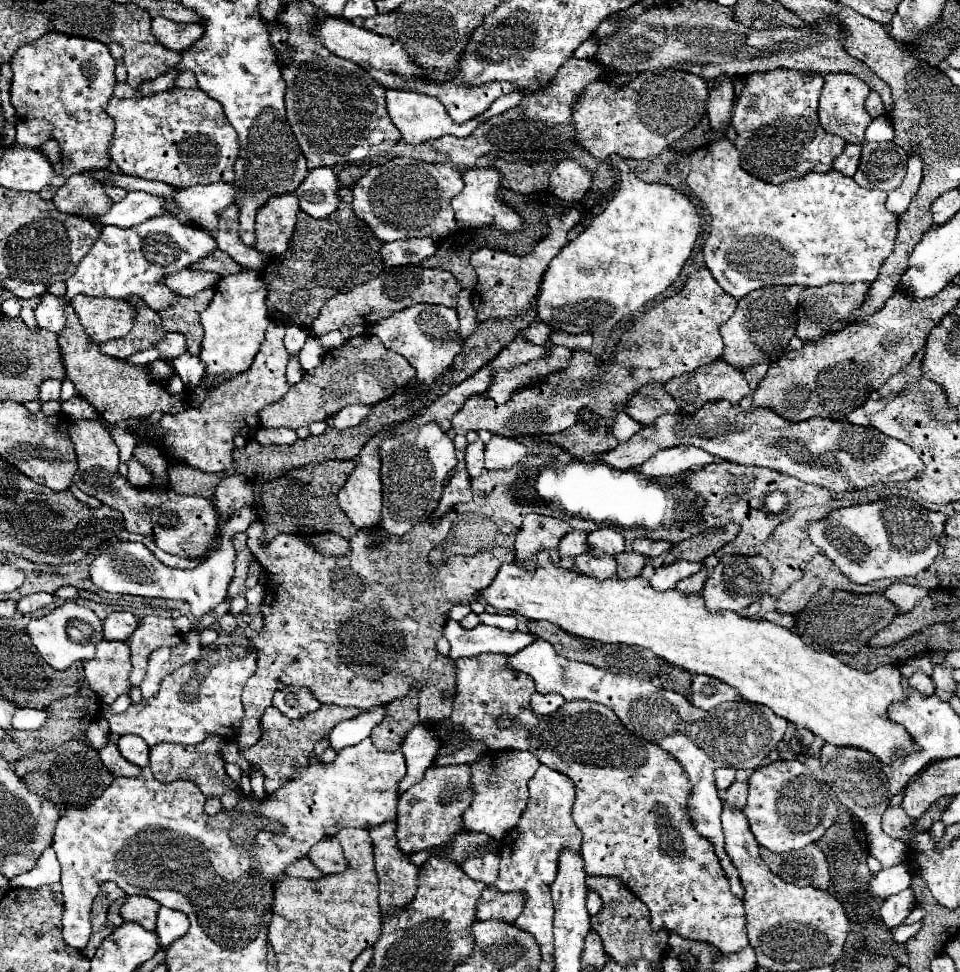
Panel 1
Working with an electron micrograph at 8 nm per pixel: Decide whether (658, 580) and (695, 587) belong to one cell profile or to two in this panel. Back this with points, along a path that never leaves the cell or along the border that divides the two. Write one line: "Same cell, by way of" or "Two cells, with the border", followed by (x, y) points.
Two cells, with the border (676, 589), (680, 580), (685, 580), (701, 572), (701, 569), (704, 568)

